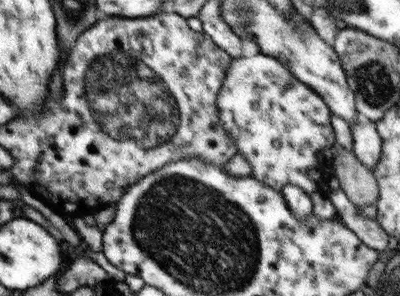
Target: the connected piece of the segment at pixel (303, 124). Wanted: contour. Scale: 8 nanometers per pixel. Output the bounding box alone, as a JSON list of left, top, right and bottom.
[217,53,336,194]

